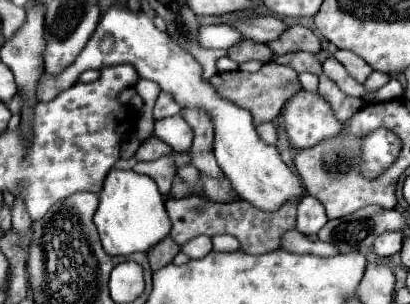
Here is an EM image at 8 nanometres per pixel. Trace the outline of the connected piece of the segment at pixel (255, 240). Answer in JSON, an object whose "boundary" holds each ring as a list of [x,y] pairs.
{"boundary":[[[193,197],[193,199],[169,199],[165,205],[167,205],[167,213],[171,217],[171,223],[173,223],[171,237],[179,245],[185,245],[187,241],[191,241],[197,235],[215,237],[215,235],[227,233],[227,235],[233,235],[239,239],[243,253],[261,255],[261,253],[269,253],[269,251],[279,249],[283,233],[295,229],[297,203],[299,201],[287,201],[287,205],[281,205],[277,211],[261,211],[261,209],[255,209],[247,201],[213,203],[213,201],[205,201],[205,199],[197,199],[197,197]]]}

